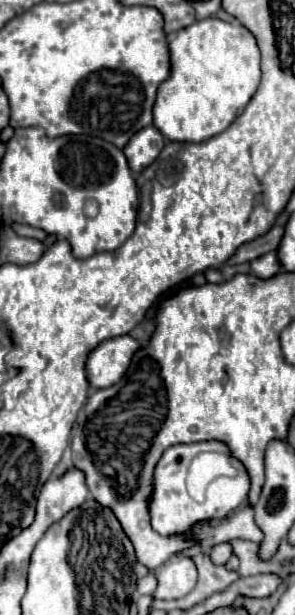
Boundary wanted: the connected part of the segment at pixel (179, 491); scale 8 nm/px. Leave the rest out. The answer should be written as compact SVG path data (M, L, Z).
M198 442L198 444L176 444L168 448L154 472L154 496L150 502L150 516L152 516L152 528L162 534L180 534L192 528L192 524L200 520L224 520L230 516L238 506L242 506L248 498L250 490L250 478L242 468L198 468L190 466L192 458L200 452L220 452L230 454L228 448L222 442Z

